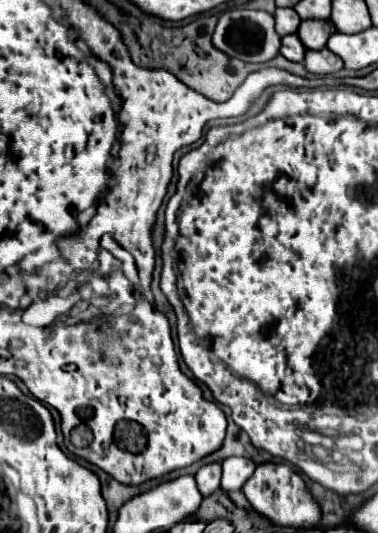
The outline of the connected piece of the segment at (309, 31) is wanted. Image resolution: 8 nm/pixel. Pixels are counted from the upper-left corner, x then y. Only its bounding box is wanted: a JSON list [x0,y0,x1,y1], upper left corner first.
[297,20,335,50]

